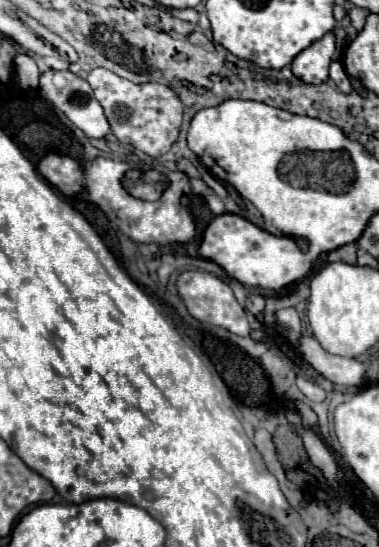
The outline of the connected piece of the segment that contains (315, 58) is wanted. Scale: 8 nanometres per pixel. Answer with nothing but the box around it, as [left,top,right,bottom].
[292,33,336,85]

